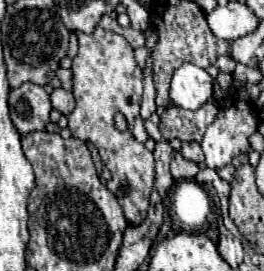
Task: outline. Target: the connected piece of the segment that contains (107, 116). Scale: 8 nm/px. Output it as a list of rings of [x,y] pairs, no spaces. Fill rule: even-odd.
[[[96,26],[94,34],[78,32],[78,54],[72,60],[74,88],[72,94],[76,98],[76,108],[66,116],[68,128],[74,138],[90,140],[108,166],[112,180],[106,184],[110,192],[118,198],[126,220],[132,226],[138,226],[146,220],[150,206],[150,192],[154,186],[154,156],[152,152],[132,136],[132,124],[140,110],[142,100],[142,70],[134,60],[134,50],[120,34],[108,32]],[[122,112],[128,128],[114,128],[114,114]]]

